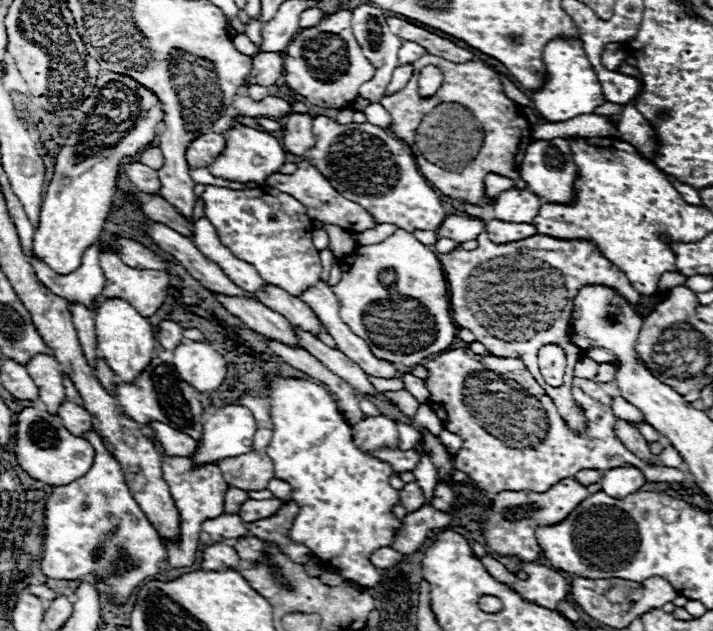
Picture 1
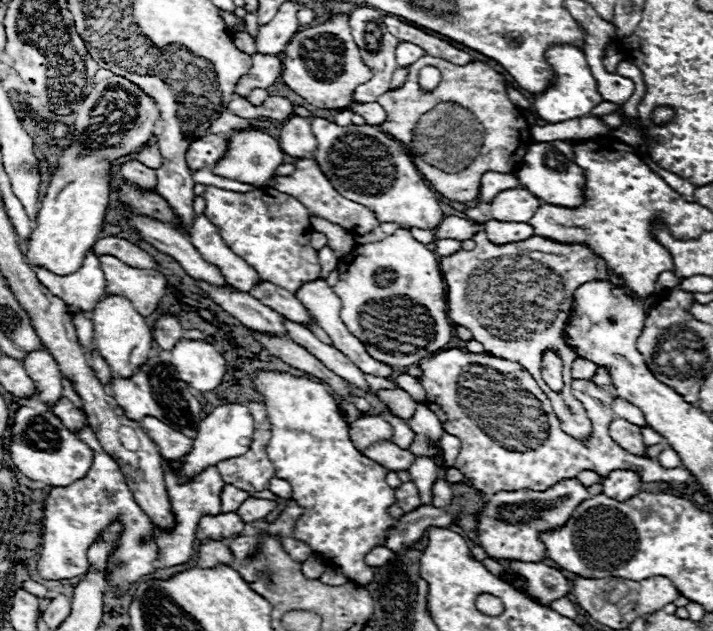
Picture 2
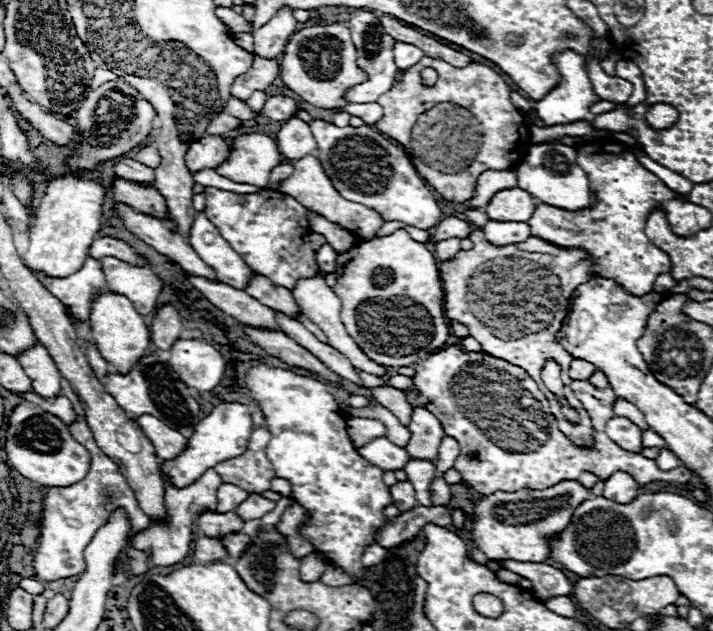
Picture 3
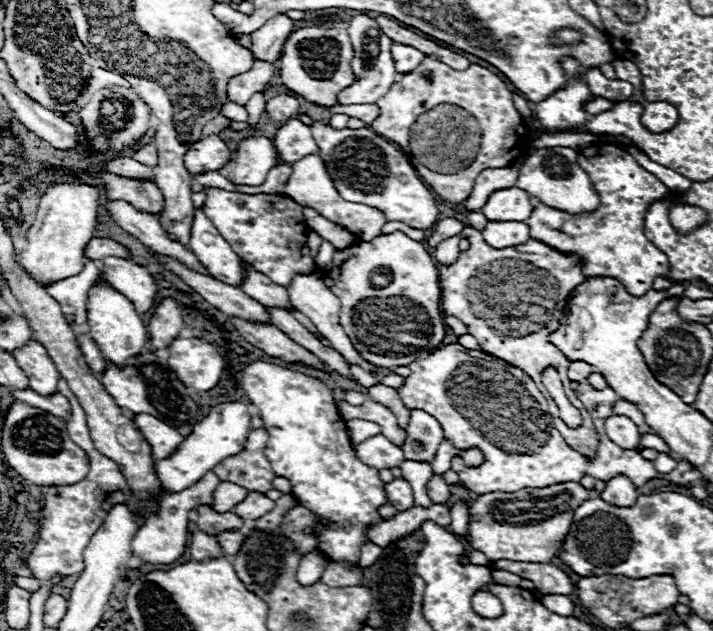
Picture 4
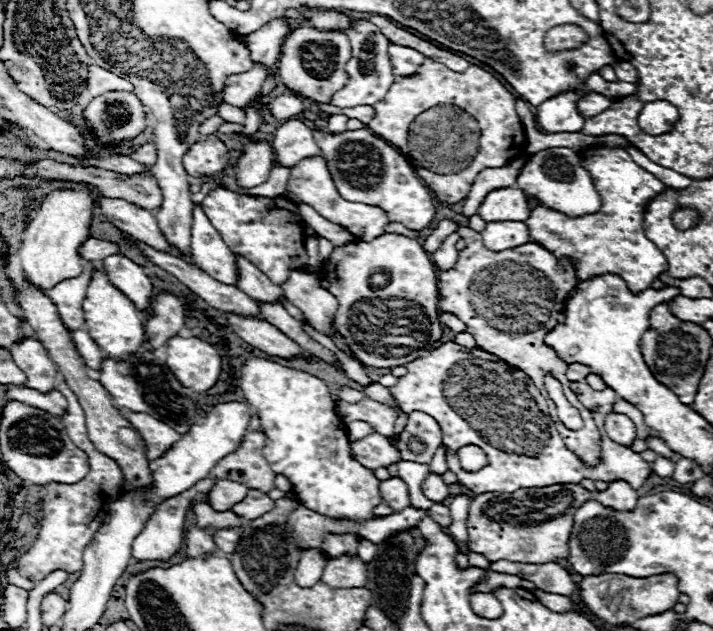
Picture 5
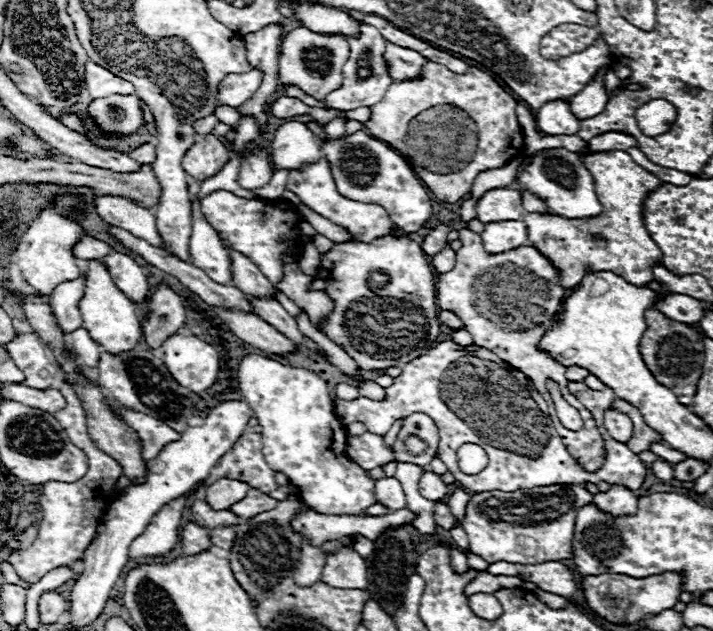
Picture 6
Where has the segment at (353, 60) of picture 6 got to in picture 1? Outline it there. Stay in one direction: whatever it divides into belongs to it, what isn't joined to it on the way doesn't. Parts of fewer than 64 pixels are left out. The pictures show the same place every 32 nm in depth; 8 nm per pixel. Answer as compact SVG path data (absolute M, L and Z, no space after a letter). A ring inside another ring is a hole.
M362 2L352 12L352 30L354 30L354 36L356 36L358 44L362 46L364 56L368 56L368 60L376 68L376 76L370 82L366 82L366 84L360 86L360 96L362 98L368 98L372 102L378 102L378 98L386 92L386 86L390 84L390 78L392 78L394 68L400 66L398 64L398 48L402 46L402 40L390 32L386 20L388 20L388 14L382 8L378 8L374 4L366 4L366 2Z

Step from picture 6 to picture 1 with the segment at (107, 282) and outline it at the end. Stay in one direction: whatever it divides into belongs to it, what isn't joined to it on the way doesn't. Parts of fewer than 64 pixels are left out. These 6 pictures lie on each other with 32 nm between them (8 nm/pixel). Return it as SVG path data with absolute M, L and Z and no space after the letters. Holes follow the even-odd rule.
M104 300L96 312L96 340L98 354L106 360L116 376L124 382L134 382L140 372L150 364L156 352L156 336L148 318L140 316L124 300Z

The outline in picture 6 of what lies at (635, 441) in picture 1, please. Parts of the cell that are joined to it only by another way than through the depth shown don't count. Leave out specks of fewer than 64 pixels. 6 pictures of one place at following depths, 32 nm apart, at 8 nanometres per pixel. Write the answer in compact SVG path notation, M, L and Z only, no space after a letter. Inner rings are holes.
M610 408L610 410L606 412L606 416L604 416L604 426L606 426L606 430L610 432L610 436L612 436L614 440L624 442L624 444L632 438L632 432L634 432L632 420L630 420L626 414L622 414L622 412L614 410L614 408Z

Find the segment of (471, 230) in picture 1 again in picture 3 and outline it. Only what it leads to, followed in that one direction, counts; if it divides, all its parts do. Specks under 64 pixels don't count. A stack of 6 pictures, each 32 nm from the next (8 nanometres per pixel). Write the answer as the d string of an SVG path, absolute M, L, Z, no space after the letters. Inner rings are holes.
M448 216L448 218L438 222L438 226L432 234L432 244L440 242L440 240L446 240L446 238L468 238L472 228L476 228L476 226L472 226L466 220L456 218L456 216Z

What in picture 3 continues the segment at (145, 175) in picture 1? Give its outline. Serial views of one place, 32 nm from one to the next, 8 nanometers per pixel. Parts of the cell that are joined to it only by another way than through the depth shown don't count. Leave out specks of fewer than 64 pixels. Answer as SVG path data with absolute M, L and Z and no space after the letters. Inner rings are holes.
M118 160L114 162L114 172L120 176L120 178L126 178L126 180L134 180L138 184L154 184L154 170L136 162L136 160Z

